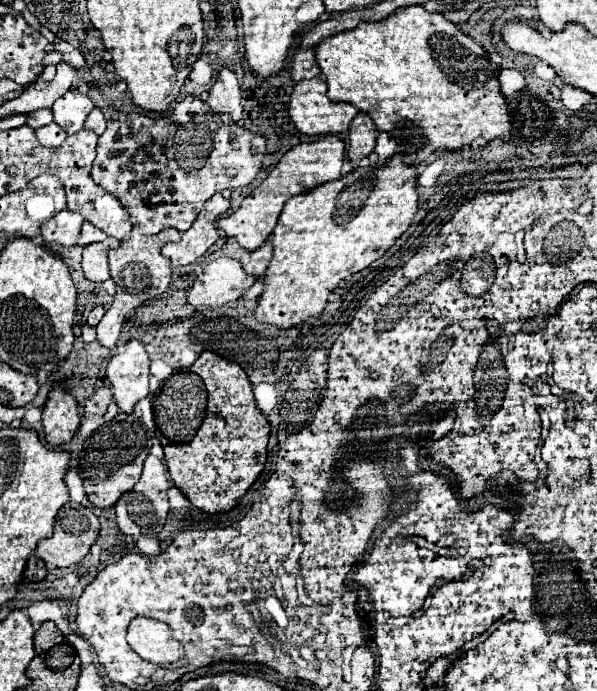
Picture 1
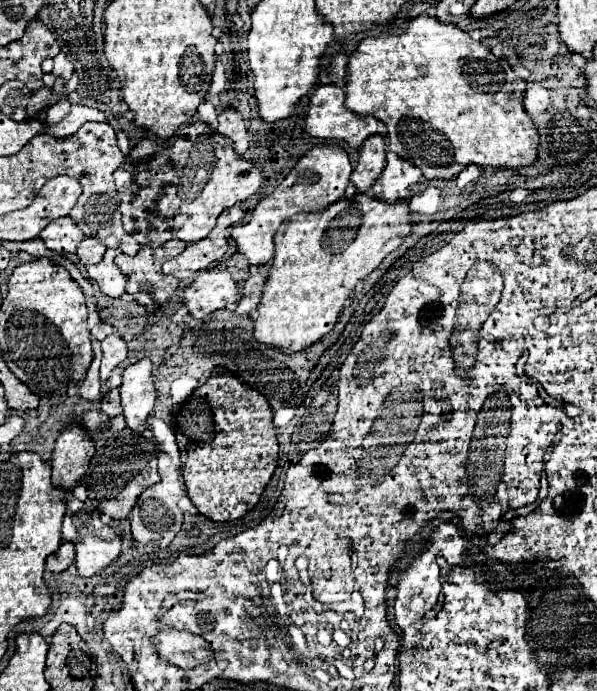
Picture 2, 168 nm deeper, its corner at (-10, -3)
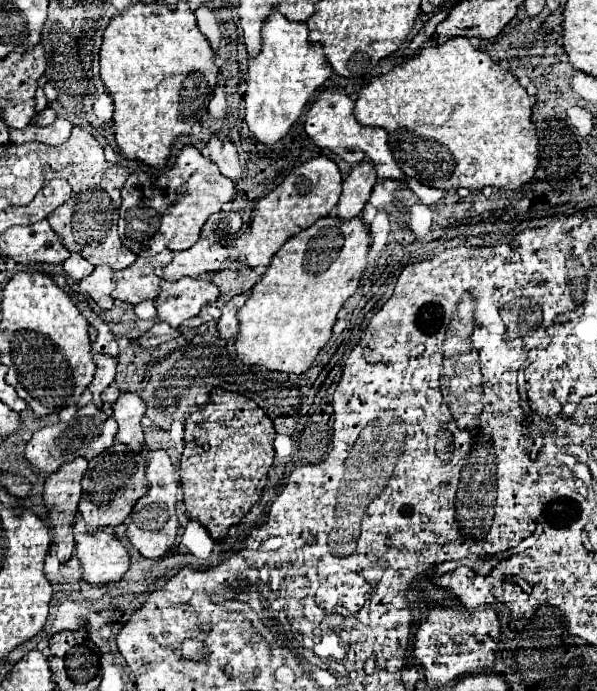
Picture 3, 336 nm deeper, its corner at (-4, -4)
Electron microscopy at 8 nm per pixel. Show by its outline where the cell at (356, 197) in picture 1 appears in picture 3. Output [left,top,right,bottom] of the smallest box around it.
[236,217,370,373]

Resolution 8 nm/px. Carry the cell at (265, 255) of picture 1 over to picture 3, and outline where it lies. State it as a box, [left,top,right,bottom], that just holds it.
[216,295,246,339]

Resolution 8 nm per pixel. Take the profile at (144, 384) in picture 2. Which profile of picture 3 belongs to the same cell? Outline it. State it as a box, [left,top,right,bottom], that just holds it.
[114,393,146,453]

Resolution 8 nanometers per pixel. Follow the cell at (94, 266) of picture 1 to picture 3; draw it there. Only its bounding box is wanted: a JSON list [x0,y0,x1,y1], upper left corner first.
[78,265,114,309]

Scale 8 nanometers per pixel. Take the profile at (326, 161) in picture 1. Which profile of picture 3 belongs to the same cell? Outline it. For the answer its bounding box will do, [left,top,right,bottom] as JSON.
[232,157,342,267]

